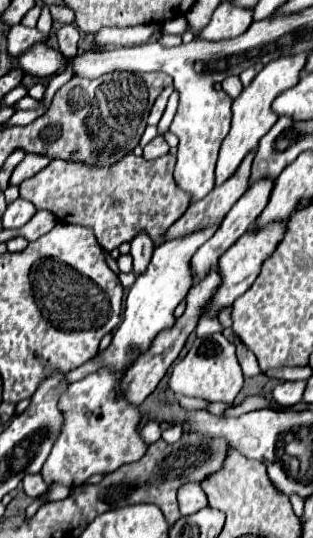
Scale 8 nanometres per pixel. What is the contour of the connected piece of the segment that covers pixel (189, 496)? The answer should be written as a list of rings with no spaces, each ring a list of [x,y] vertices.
[[[190,484],[180,488],[178,504],[180,504],[180,514],[196,514],[198,510],[208,506],[208,500],[204,498],[204,490],[200,488],[200,484]]]

